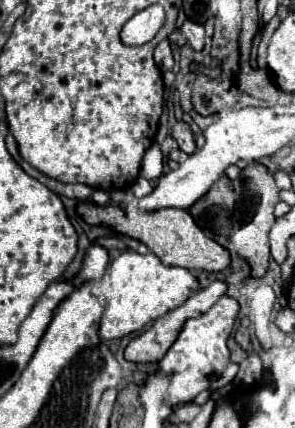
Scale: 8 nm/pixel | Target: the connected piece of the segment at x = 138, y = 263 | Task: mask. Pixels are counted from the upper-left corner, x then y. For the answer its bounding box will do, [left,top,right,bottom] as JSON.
[102,251,198,339]

